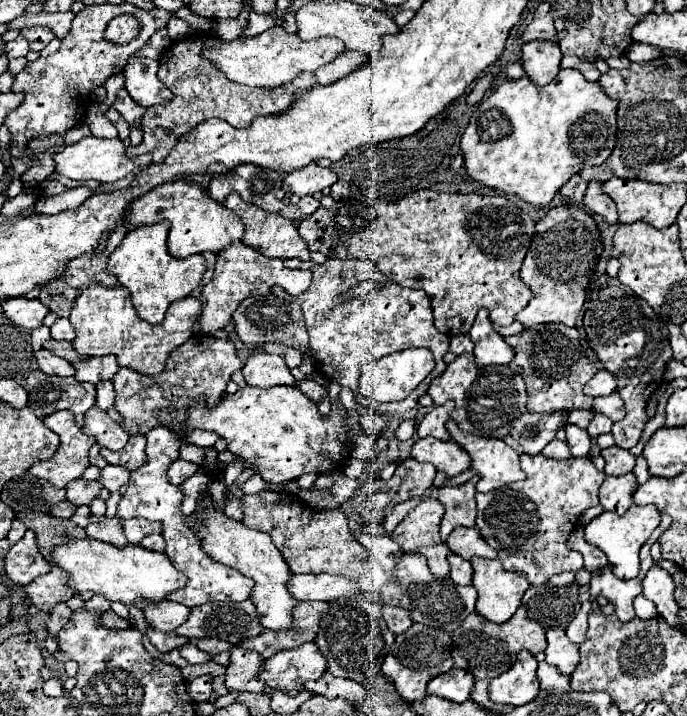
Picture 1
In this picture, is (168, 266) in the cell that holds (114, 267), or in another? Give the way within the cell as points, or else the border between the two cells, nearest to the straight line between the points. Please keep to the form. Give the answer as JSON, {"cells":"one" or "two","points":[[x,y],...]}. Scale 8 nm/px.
{"cells":"one","points":[[145,264]]}

